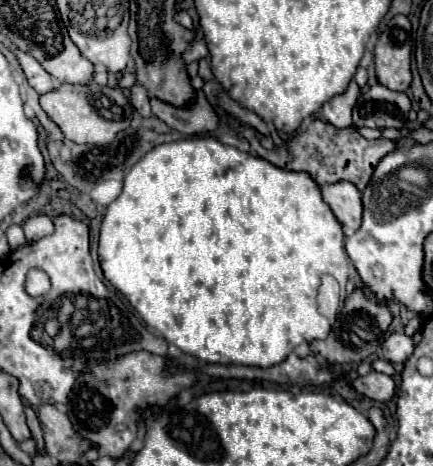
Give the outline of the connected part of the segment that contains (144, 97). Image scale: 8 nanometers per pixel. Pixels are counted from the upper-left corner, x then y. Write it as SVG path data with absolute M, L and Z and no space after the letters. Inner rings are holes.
M139 83L135 87L131 87L131 105L137 109L139 115L143 117L151 117L151 103L149 103L149 95L145 91L145 87L141 87Z

